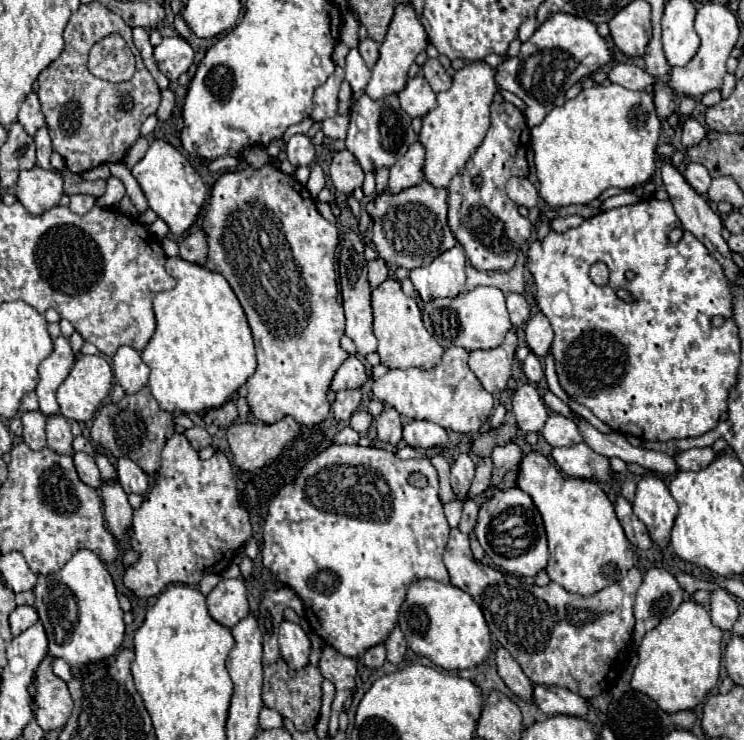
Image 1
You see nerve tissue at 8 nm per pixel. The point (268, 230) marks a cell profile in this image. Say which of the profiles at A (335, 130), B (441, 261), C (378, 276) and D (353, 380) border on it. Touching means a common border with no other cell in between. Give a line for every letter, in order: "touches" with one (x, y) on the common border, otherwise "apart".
A: apart
B: apart
C: apart
D: touches (337, 369)

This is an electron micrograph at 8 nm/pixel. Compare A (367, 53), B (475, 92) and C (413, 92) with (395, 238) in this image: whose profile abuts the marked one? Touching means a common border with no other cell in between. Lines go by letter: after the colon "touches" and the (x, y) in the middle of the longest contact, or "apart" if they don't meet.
A: apart
B: touches (435, 186)
C: apart

